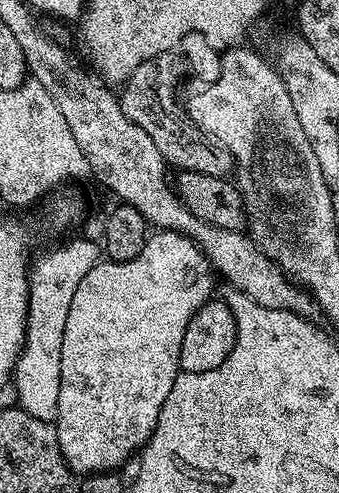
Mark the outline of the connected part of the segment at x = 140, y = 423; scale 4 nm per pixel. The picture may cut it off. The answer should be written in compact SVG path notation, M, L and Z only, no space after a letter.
M157 229L150 234L139 257L122 263L98 261L91 269L91 273L87 273L87 277L83 277L83 281L79 281L79 289L75 289L75 298L71 301L71 309L67 312L67 329L63 329L61 384L59 385L59 405L55 420L59 449L72 471L80 473L82 476L102 471L116 472L149 442L149 438L155 433L155 425L159 421L159 409L163 409L163 401L167 401L167 393L171 393L171 385L175 385L175 377L181 371L183 333L187 333L187 325L191 325L191 317L195 317L197 310L214 298L213 279L215 280L213 266L194 239L188 239L178 231Z

